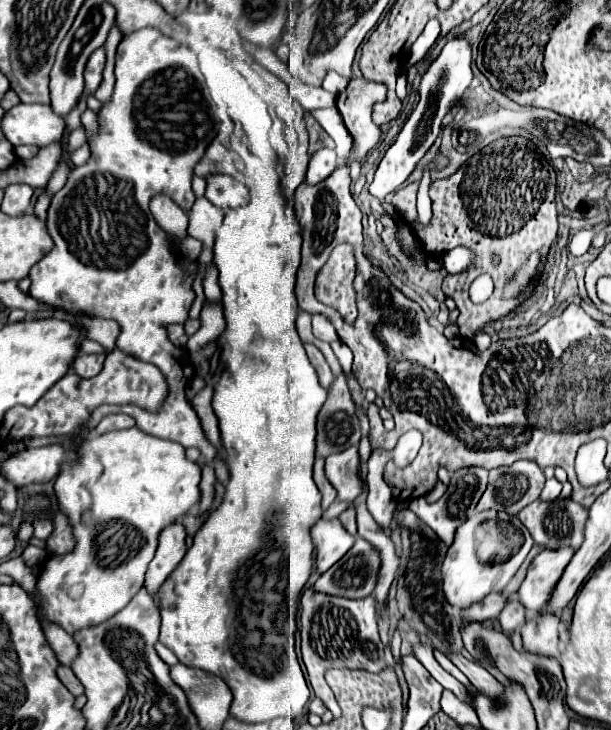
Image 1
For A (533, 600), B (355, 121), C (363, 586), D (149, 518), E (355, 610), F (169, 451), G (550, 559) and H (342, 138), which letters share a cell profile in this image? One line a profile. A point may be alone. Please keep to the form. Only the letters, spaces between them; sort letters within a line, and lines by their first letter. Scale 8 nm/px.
A G
B
C
D F
E
H

